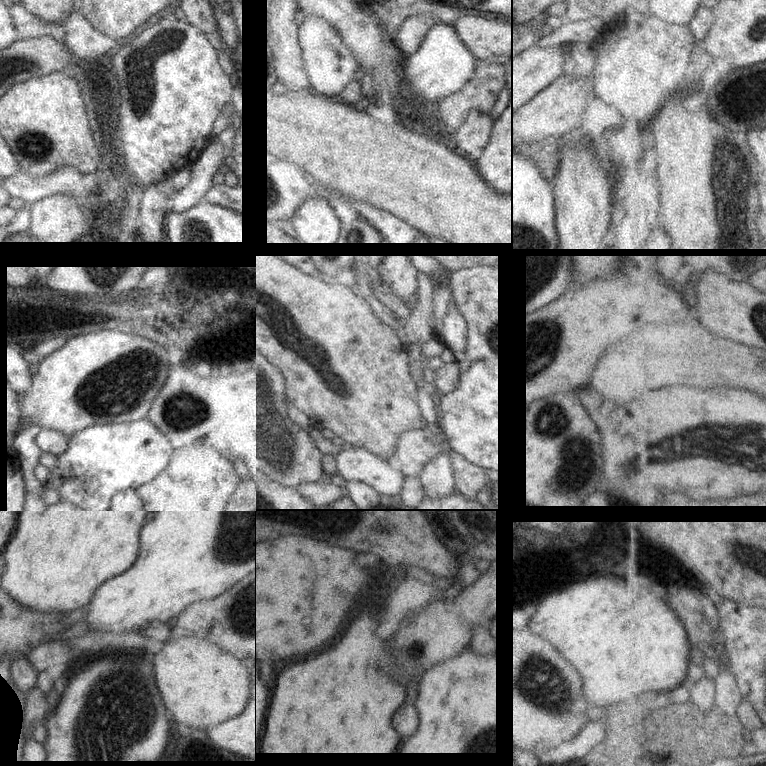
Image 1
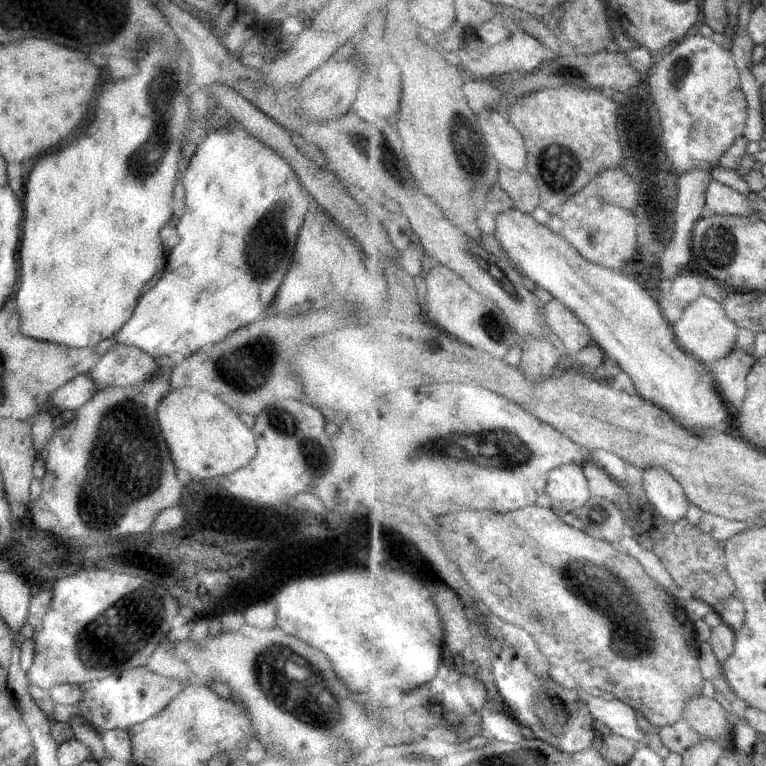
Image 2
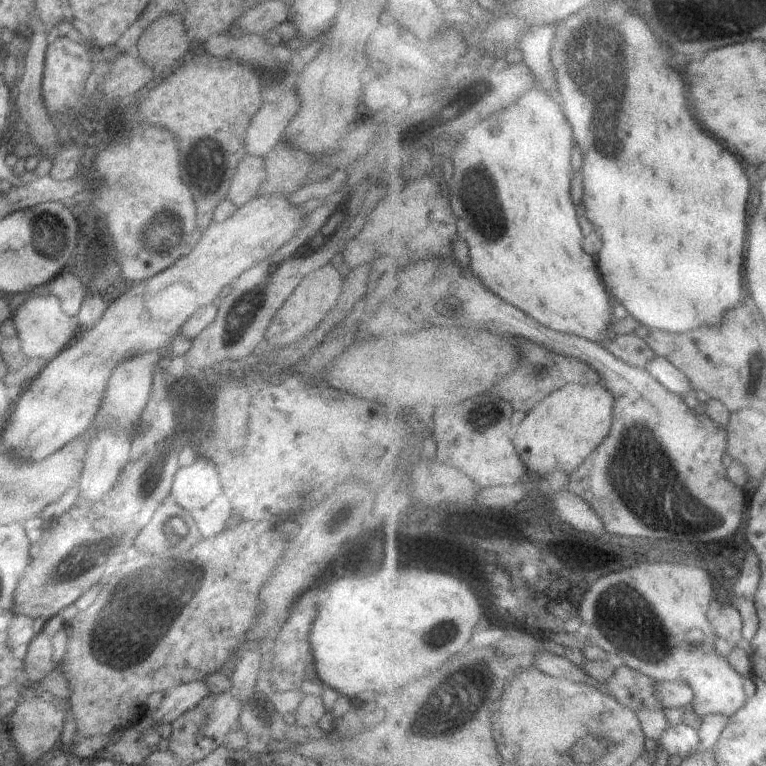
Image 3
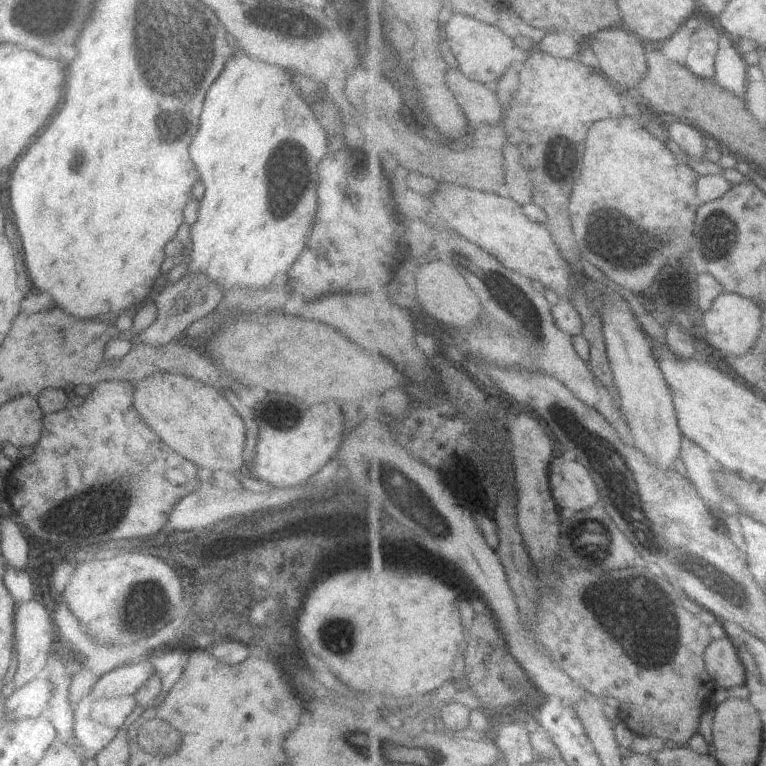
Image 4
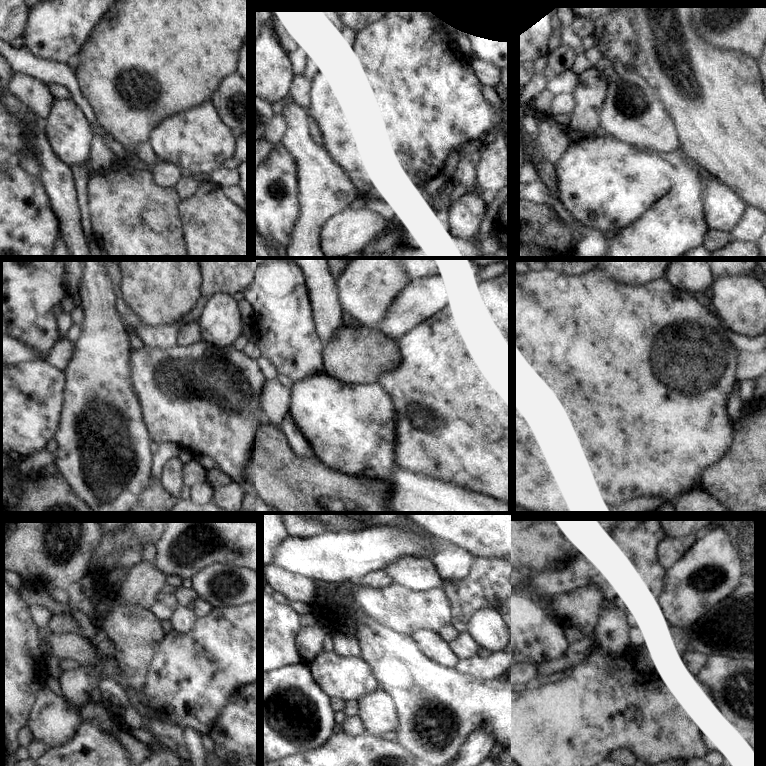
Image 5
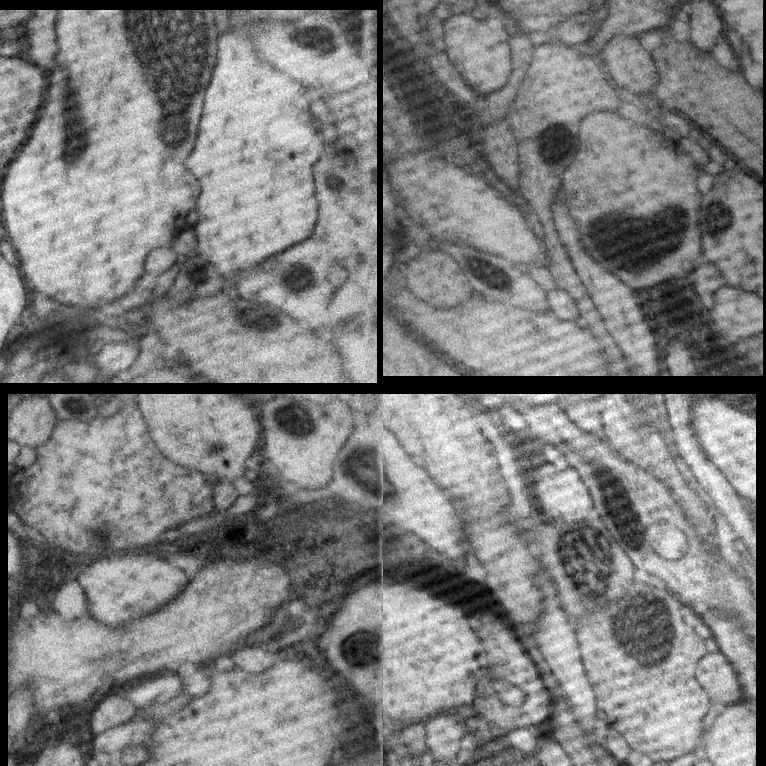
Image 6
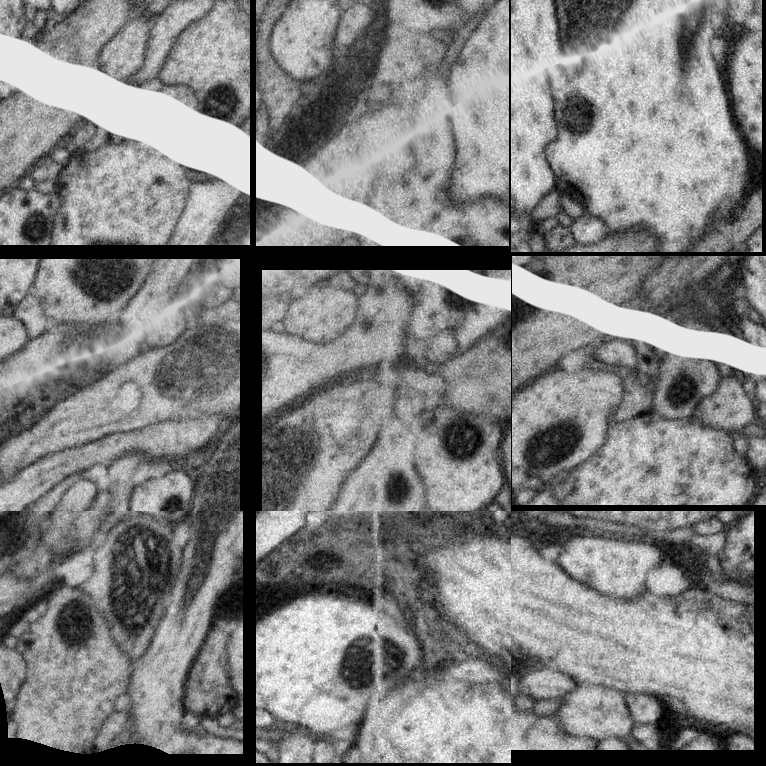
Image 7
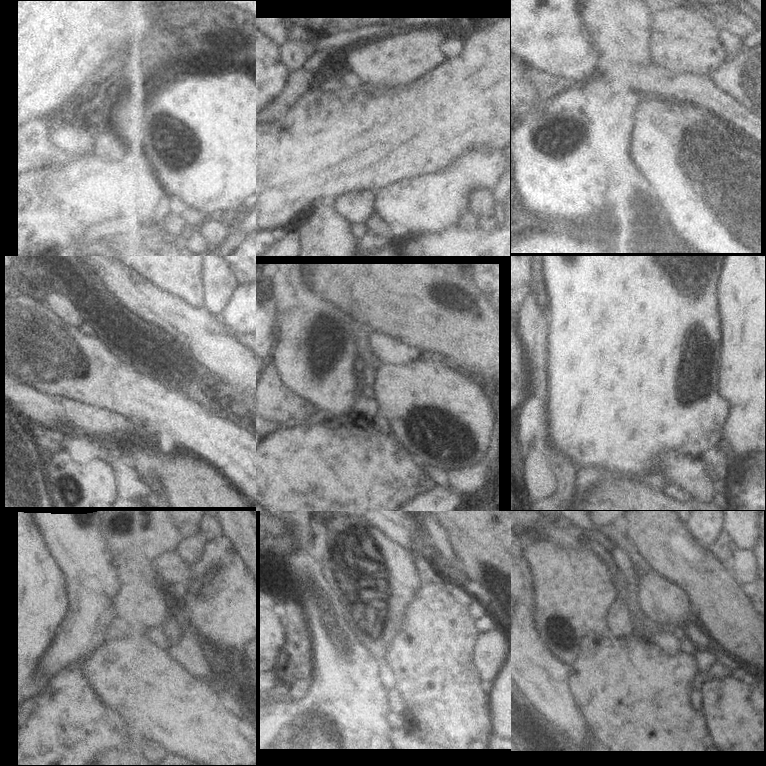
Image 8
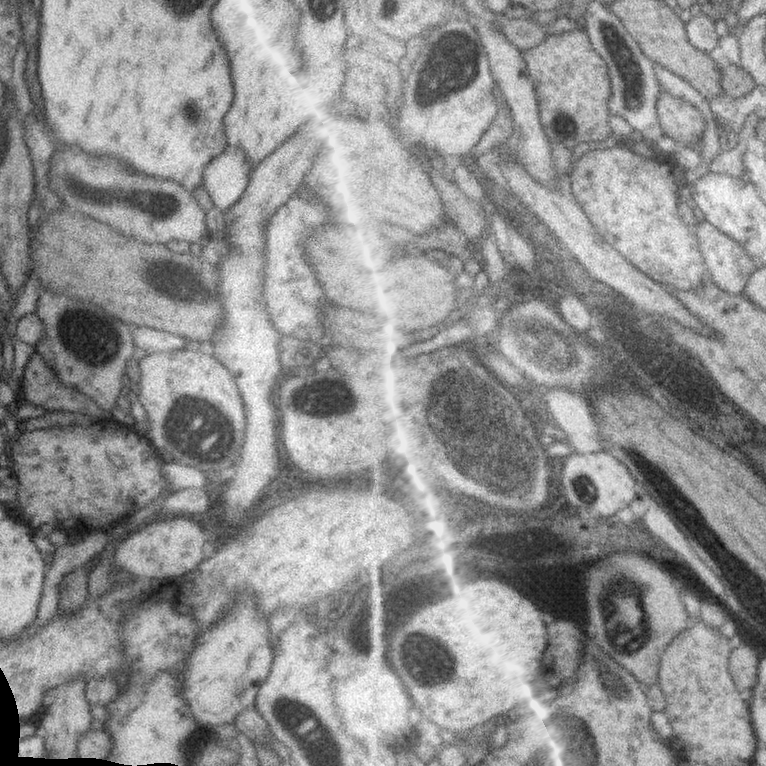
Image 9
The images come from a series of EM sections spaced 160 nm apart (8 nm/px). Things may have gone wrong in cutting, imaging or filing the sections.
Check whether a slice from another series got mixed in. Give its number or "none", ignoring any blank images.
5

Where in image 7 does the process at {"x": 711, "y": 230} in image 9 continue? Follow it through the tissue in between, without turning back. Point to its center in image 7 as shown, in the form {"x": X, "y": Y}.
{"x": 28, "y": 312}

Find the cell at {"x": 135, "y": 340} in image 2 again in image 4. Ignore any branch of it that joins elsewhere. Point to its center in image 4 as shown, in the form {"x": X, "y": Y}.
{"x": 258, "y": 144}

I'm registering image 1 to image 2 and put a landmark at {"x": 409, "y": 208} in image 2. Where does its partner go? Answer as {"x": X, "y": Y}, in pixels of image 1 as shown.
{"x": 666, "y": 201}

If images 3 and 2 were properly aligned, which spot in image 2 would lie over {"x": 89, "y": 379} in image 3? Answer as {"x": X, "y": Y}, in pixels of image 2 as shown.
{"x": 676, "y": 379}

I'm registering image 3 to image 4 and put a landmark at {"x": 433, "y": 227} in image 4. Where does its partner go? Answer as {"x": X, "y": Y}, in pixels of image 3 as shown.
{"x": 332, "y": 227}

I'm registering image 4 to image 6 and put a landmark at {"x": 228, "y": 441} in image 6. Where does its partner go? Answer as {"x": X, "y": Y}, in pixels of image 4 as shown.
{"x": 220, "y": 430}

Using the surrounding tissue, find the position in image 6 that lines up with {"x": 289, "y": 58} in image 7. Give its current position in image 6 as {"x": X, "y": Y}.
{"x": 490, "y": 93}

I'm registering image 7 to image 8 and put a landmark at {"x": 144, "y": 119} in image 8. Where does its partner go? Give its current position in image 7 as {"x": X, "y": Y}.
{"x": 370, "y": 646}

